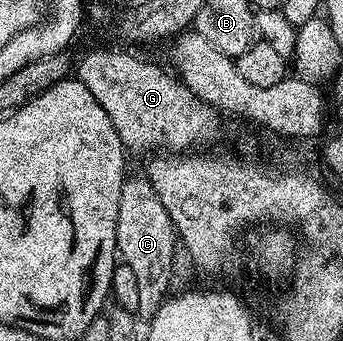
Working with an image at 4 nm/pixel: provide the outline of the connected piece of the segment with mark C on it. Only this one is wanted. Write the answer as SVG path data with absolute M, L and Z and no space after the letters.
M144 177L124 179L117 210L115 246L122 263L132 269L136 276L136 289L139 293L136 317L140 321L148 322L168 297L175 246L177 250L177 235L165 206Z

